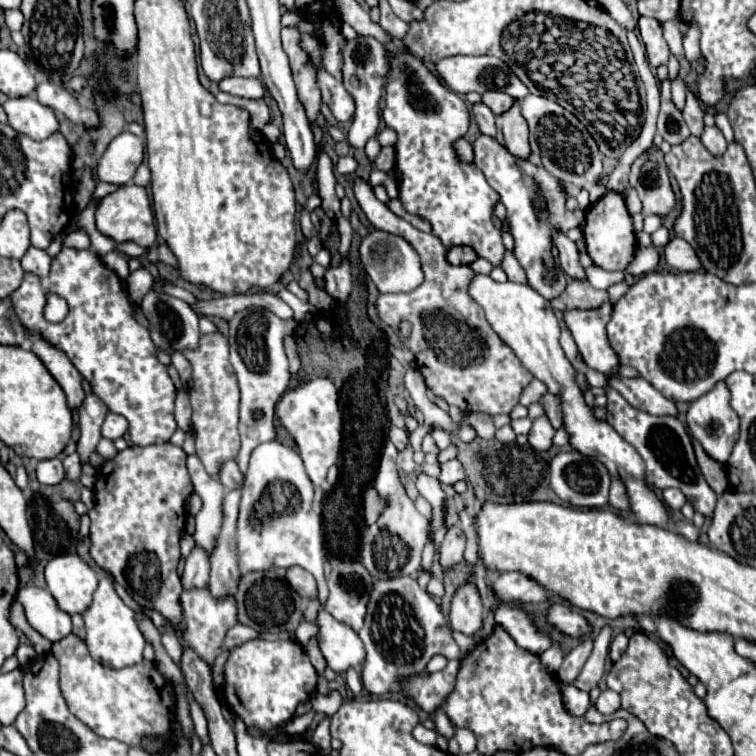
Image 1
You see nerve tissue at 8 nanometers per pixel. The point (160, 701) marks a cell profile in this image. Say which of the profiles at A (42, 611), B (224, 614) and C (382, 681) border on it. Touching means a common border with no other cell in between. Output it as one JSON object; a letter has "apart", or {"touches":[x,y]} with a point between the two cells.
{"A":{"touches":[62,637]},"B":"apart","C":"apart"}

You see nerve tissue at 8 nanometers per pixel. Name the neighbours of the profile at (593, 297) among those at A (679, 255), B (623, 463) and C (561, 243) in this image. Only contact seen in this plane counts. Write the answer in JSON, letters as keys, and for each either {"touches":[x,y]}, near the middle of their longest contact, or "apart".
{"A":"apart","B":{"touches":[552,307]},"C":{"touches":[577,279]}}

